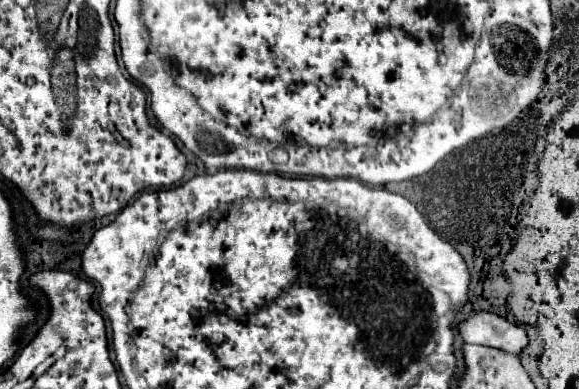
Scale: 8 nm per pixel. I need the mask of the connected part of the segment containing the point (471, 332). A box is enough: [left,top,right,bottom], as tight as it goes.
[457,311,527,355]

